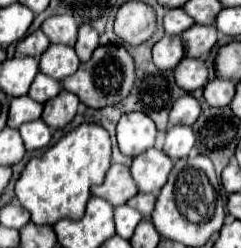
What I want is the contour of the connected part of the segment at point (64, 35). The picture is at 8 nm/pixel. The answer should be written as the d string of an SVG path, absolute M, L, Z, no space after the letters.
M51 16L43 22L41 30L51 40L51 44L73 46L77 40L77 24L73 16Z

